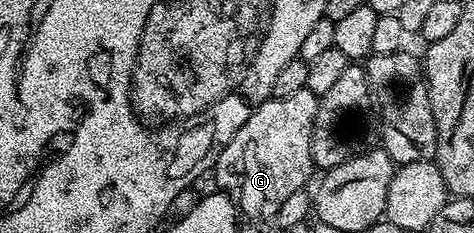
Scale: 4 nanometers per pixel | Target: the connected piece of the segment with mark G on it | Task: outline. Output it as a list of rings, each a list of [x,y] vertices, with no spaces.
[[[307,89],[290,97],[268,98],[251,112],[246,125],[236,131],[216,158],[217,188],[229,195],[243,214],[275,216],[290,193],[309,186],[308,178],[314,174],[310,145],[317,102],[317,95]]]

